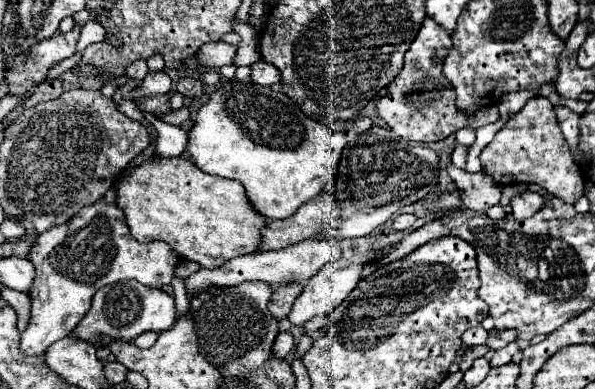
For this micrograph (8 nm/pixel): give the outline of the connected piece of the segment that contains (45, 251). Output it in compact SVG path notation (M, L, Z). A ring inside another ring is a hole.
M104 199L84 207L64 225L38 235L30 251L26 259L34 263L36 275L30 289L32 315L20 343L24 355L40 355L58 339L68 337L90 309L90 301L102 285L136 279L146 287L162 287L172 281L180 261L178 253L164 241L138 243L130 235L124 211Z

